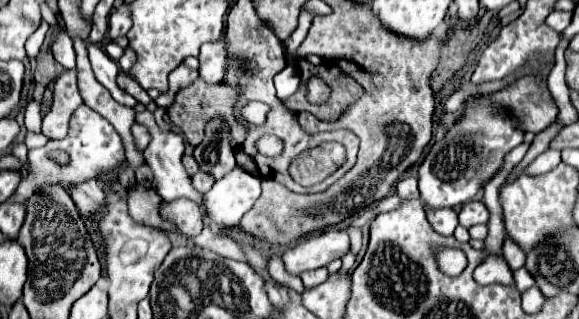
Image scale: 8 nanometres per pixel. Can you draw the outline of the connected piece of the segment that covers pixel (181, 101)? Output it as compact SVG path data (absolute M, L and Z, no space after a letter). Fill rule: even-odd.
M197 78L195 82L191 82L189 86L181 88L175 96L175 102L169 110L169 118L175 126L179 126L187 138L187 142L191 146L197 146L201 140L203 140L203 128L205 128L205 122L213 116L223 116L225 120L231 122L231 132L233 132L233 140L231 140L231 146L239 148L241 142L245 142L247 138L247 126L243 126L235 116L233 116L233 108L235 108L235 102L239 100L241 96L241 90L237 90L237 86L229 86L229 84L223 84L219 82L217 86L209 86L203 78Z

